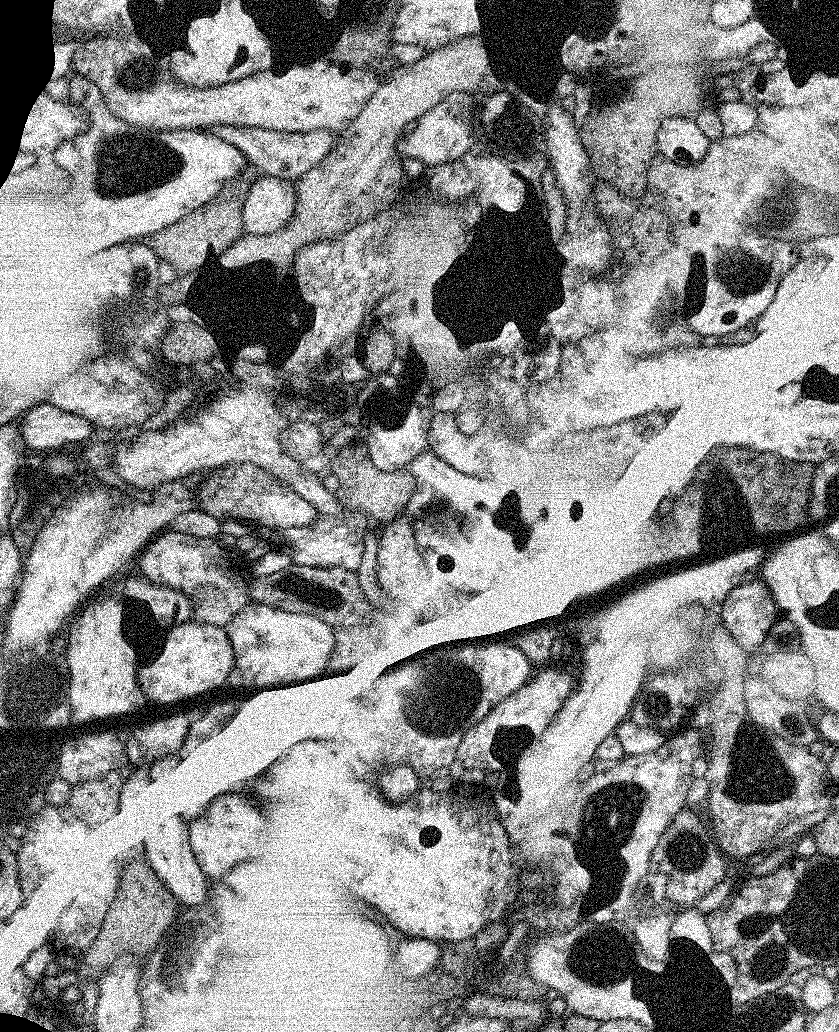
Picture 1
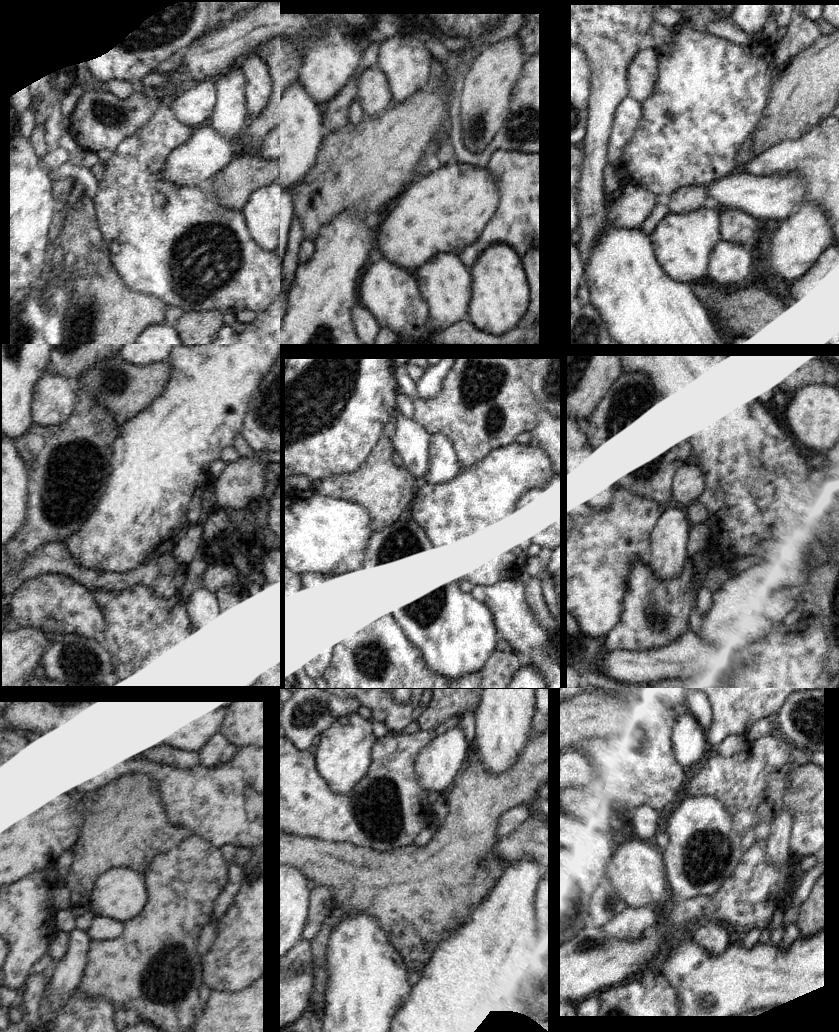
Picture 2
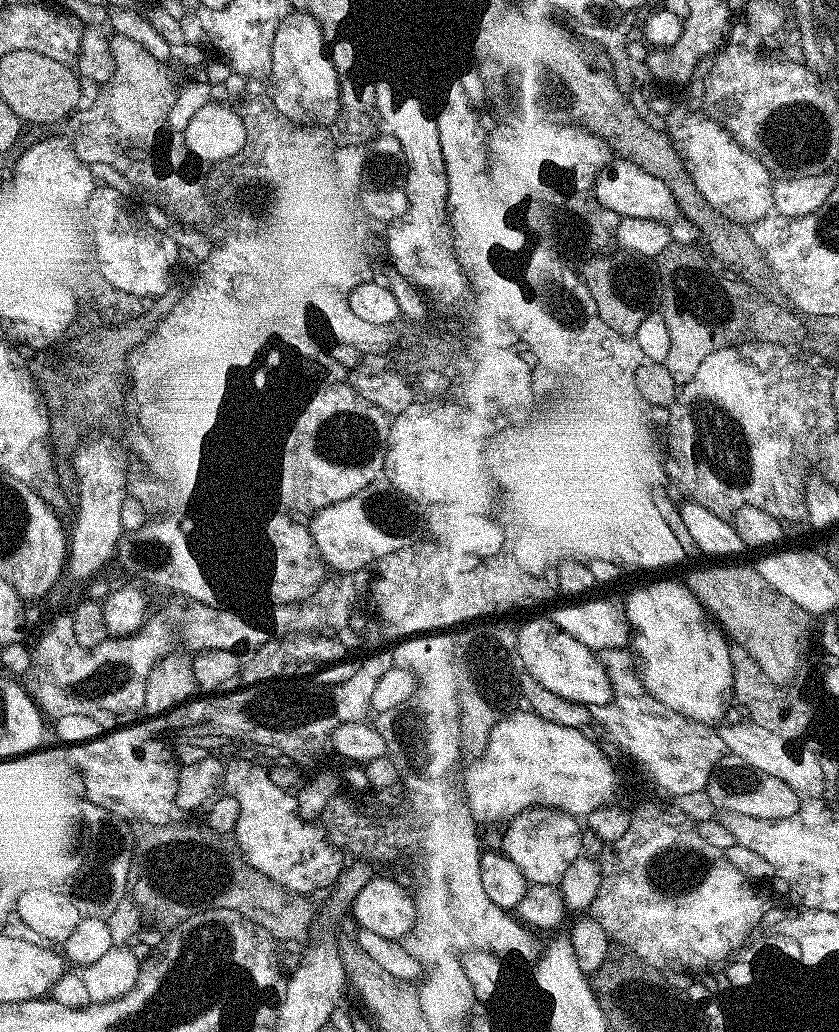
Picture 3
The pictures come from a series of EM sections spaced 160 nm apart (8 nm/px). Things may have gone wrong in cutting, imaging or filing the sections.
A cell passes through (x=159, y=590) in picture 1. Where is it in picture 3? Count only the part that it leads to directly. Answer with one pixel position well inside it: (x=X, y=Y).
(x=589, y=616)

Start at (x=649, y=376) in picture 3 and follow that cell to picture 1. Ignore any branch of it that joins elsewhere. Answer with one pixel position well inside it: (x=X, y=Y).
(x=188, y=340)

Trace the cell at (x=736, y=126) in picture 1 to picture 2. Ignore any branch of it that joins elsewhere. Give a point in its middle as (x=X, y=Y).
(x=64, y=984)

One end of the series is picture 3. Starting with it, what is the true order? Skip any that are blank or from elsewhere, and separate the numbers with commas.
3, 2, 1

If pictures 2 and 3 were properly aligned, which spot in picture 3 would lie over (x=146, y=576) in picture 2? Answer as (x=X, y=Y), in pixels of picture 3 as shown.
(x=439, y=272)

